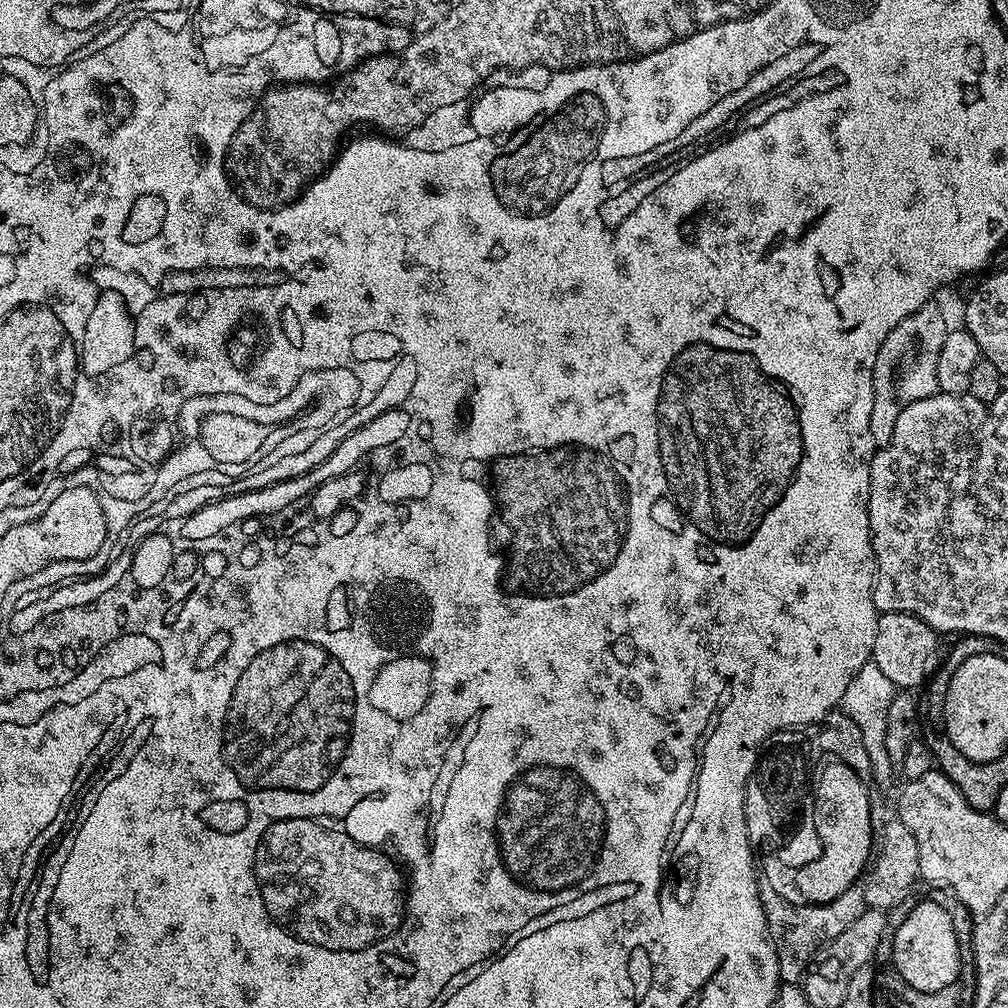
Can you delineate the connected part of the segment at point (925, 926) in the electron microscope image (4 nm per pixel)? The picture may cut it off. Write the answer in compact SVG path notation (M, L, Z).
M924 898L904 916L904 921L891 933L892 960L894 970L914 990L937 992L953 987L960 980L960 955L958 954L958 938L954 934L954 926L950 922L950 914L942 910L930 898Z

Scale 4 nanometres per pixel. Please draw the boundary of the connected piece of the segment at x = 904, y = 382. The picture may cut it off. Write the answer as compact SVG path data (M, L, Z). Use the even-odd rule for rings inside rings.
M929 302L914 310L914 314L902 318L902 322L890 330L886 342L882 342L872 371L874 406L870 410L870 434L877 446L890 442L894 422L898 422L898 414L902 414L910 402L937 395L938 354L942 354L945 335L946 327L940 317L940 308L936 302Z

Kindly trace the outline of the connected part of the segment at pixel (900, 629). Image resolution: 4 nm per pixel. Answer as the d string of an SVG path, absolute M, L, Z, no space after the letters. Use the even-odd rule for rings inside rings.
M882 612L878 615L878 630L874 634L874 646L872 647L872 659L871 663L878 666L878 670L882 670L882 674L886 674L886 678L890 678L890 682L895 684L897 689L900 690L916 690L919 689L919 684L923 685L925 681L931 677L932 673L937 671L938 665L936 664L940 660L940 644L938 641L938 634L933 630L926 622L919 620L917 616L912 615L910 612Z

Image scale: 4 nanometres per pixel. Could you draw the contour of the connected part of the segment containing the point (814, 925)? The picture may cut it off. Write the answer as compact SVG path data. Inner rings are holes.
M853 886L842 894L838 894L838 898L825 904L803 902L791 904L786 897L779 896L776 892L779 891L766 890L761 893L768 923L768 937L772 939L772 945L776 951L780 979L784 984L799 985L818 949L828 940L833 940L838 934L842 934L842 930L846 930L846 926L850 926L850 922L855 922L858 914L864 912L866 907L864 890L863 887Z

